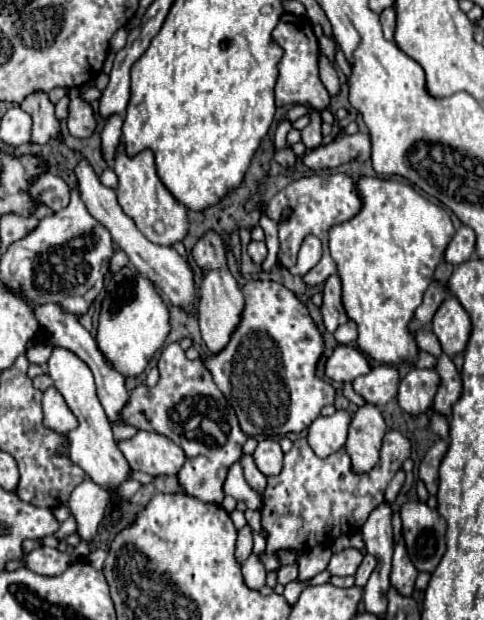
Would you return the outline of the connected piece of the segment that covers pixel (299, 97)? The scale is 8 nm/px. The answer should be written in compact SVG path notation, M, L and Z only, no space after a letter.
M295 16L295 20L281 18L275 30L275 40L283 48L283 58L279 62L279 80L275 86L275 102L277 106L287 106L287 104L311 104L317 110L325 110L329 106L329 92L319 80L317 72L317 56L319 56L319 44L313 34L311 22L307 16Z

